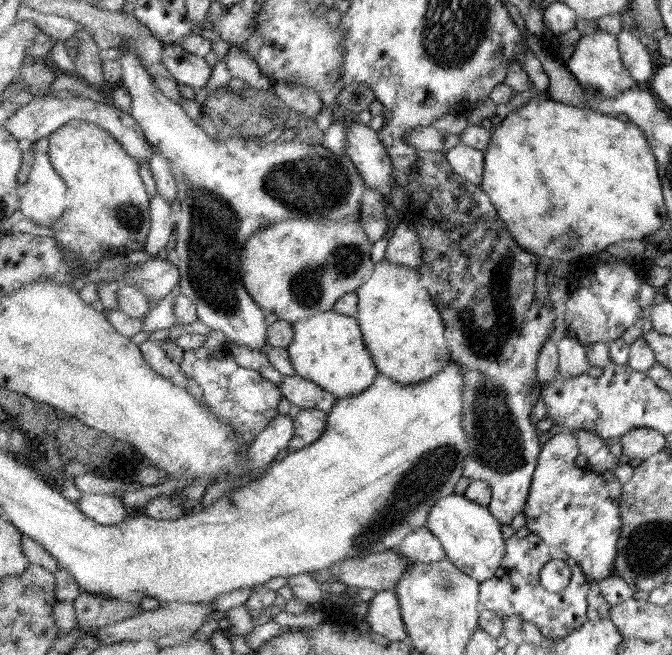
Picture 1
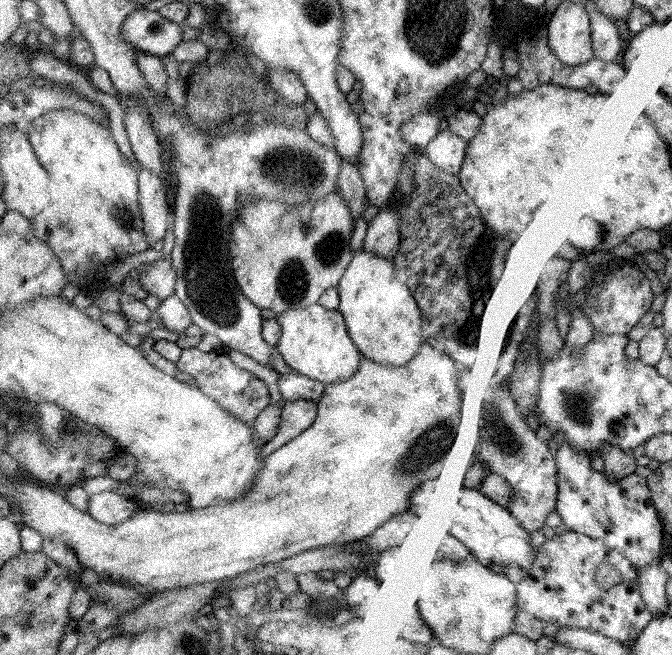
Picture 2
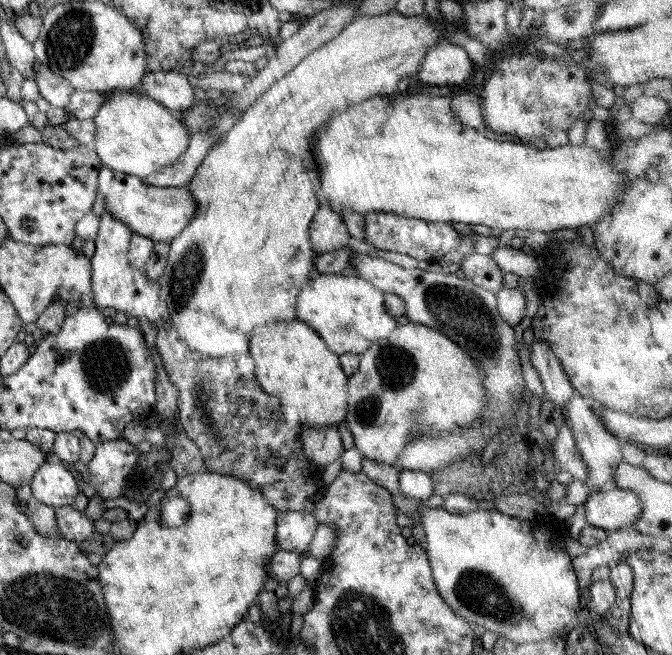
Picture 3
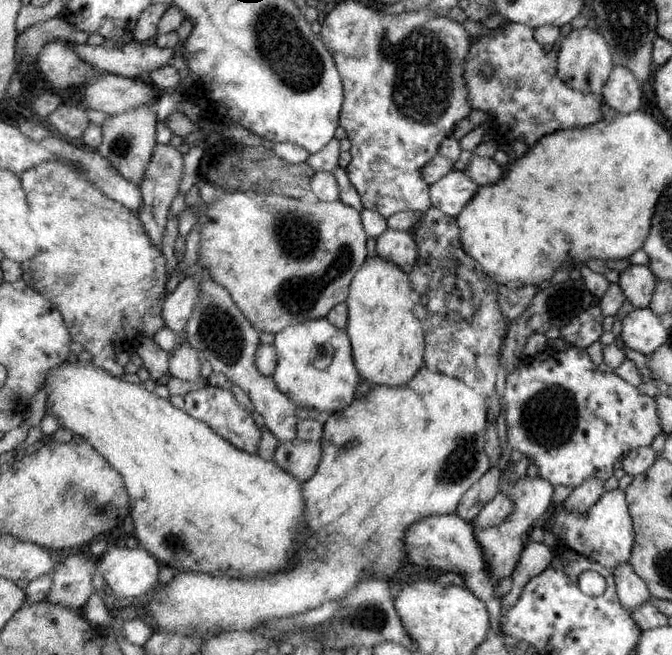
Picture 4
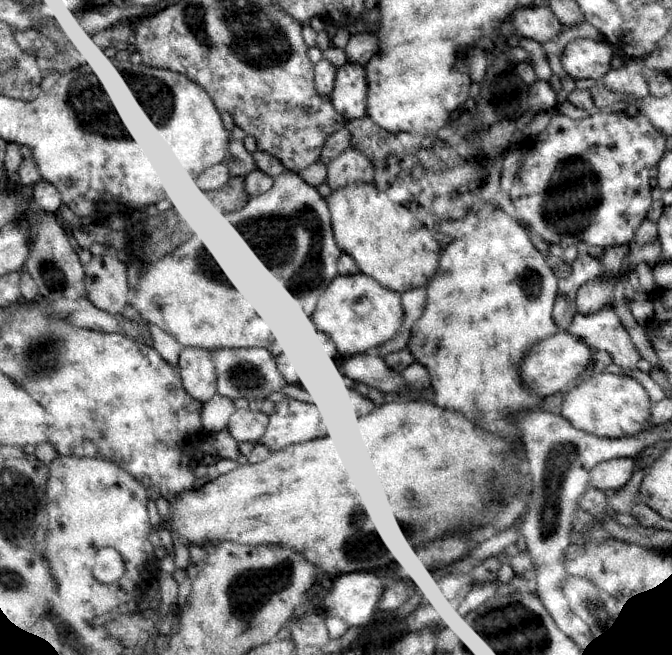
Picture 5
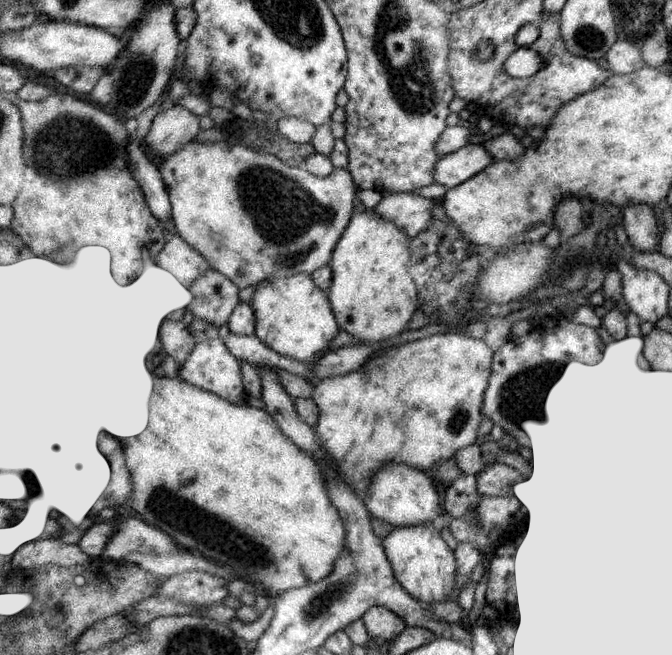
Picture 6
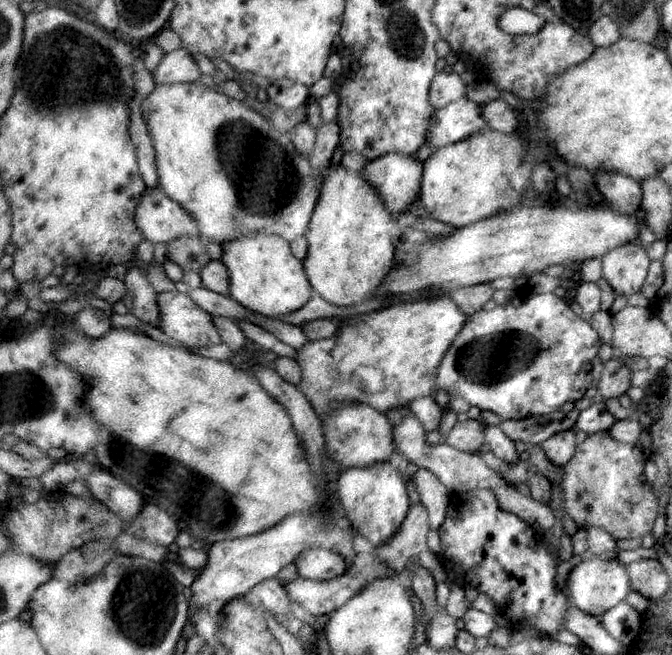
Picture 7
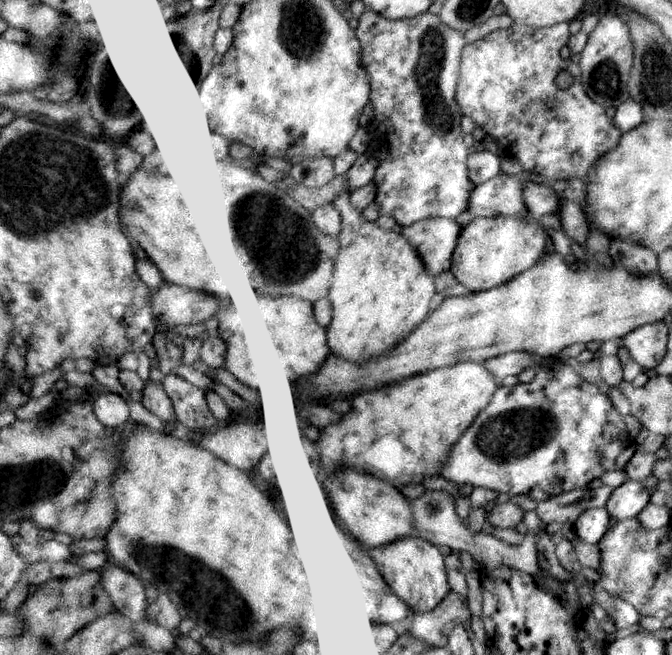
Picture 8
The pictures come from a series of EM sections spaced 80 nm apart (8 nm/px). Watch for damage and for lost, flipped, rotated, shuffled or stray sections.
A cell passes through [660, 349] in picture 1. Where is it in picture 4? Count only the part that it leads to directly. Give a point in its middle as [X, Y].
[667, 365]

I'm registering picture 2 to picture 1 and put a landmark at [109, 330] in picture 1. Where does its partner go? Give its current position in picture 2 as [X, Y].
[105, 333]

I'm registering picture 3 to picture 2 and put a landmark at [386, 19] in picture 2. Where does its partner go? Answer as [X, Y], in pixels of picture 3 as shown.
[409, 615]

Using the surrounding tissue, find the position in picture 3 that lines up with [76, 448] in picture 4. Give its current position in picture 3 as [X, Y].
[542, 139]

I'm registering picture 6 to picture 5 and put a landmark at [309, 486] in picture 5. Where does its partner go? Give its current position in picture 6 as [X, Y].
[180, 424]

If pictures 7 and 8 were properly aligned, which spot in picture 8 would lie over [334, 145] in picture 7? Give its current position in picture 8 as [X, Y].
[363, 215]

